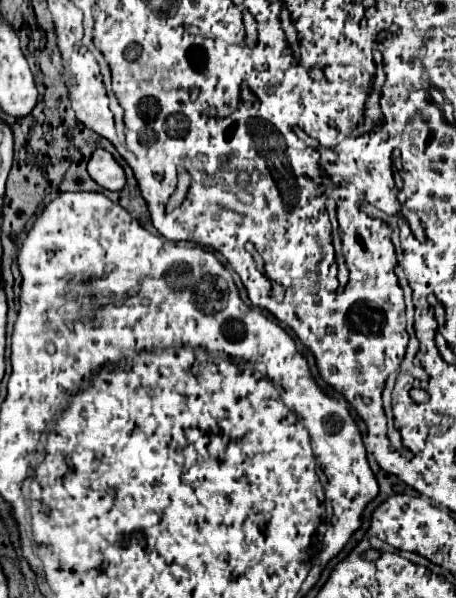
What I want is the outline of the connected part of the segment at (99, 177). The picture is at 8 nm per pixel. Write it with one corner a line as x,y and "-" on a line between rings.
97,148
89,160
91,178
105,190
121,190
125,186
125,172
121,164
105,148

